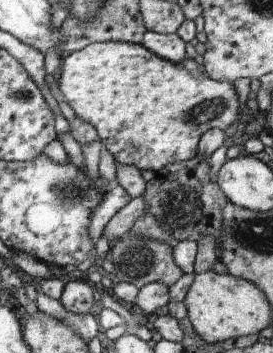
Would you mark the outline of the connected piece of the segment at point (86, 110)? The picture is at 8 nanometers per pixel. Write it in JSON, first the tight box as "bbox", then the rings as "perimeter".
{"bbox":[54,41,242,172],"perimeter":[[[106,41],[106,42],[91,42],[88,43],[83,49],[69,54],[65,61],[62,62],[61,69],[61,83],[54,86],[59,93],[61,93],[65,102],[73,108],[73,111],[82,120],[91,122],[96,129],[96,138],[100,139],[103,143],[103,148],[111,152],[111,155],[119,163],[125,165],[134,165],[140,170],[151,169],[154,172],[161,172],[167,168],[168,165],[183,161],[192,160],[196,154],[197,143],[201,139],[201,135],[209,129],[222,129],[223,131],[235,121],[239,121],[242,115],[239,109],[239,96],[235,90],[235,86],[229,81],[220,82],[214,78],[210,78],[204,64],[198,63],[193,58],[185,58],[183,61],[173,63],[156,53],[149,50],[146,46],[141,44],[134,44],[129,42]]]}

